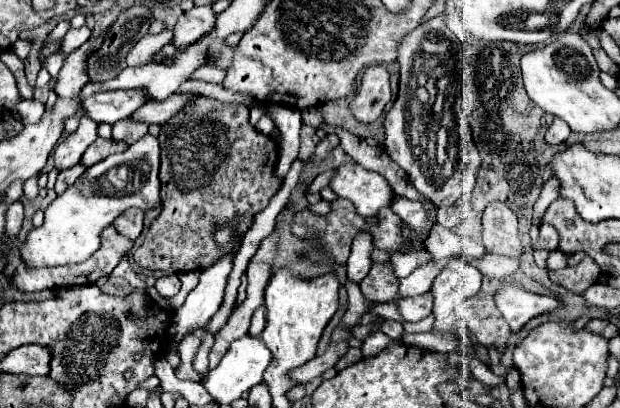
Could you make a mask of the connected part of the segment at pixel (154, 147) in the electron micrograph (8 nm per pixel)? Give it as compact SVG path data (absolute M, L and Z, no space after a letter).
M151 133L143 135L123 153L113 153L105 161L91 165L71 187L55 197L45 209L41 227L33 227L27 239L17 245L21 261L29 269L77 265L101 247L101 231L125 209L149 209L159 205L159 155L161 143Z

